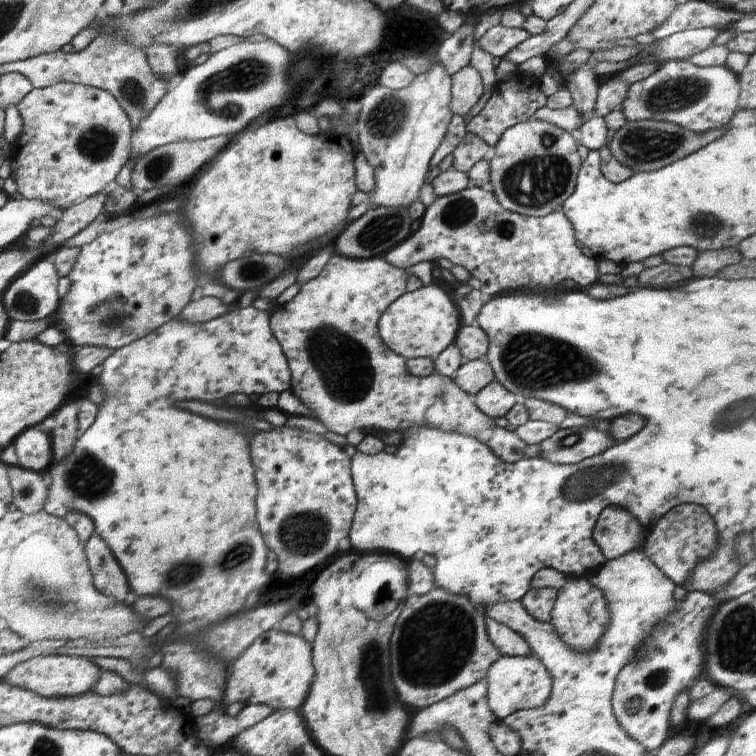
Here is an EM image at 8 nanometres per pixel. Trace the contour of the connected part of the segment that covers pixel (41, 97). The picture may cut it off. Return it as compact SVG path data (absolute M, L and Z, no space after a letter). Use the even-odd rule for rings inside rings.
M61 81L34 90L17 105L24 129L9 156L10 179L24 199L40 200L62 210L104 192L131 158L133 129L116 98L103 89Z

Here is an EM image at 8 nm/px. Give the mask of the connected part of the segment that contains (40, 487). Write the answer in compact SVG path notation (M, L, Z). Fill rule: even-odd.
M9 466L12 503L27 515L42 511L48 497L43 474L16 466Z

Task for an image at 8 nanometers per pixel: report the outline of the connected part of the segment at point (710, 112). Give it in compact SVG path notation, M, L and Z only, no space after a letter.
M688 59L676 60L660 64L659 70L656 70L649 78L630 85L628 95L621 108L627 121L669 121L691 132L702 133L708 130L720 129L733 121L733 118L739 113L739 93L738 76L725 65L698 67L691 64Z

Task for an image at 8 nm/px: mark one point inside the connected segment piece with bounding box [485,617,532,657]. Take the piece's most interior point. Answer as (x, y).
(508, 642)

